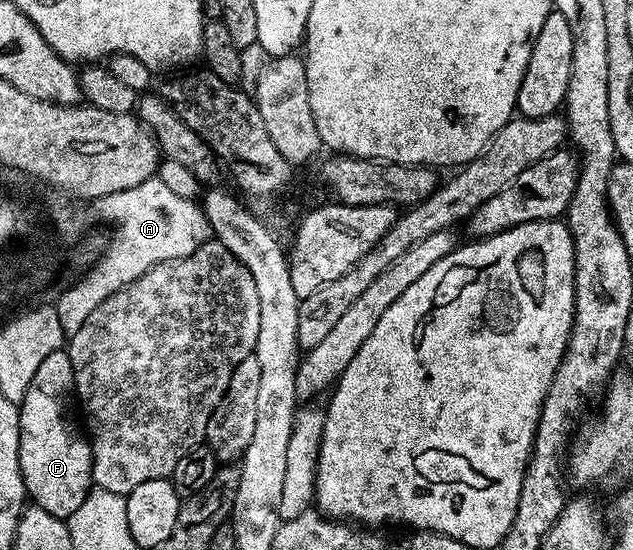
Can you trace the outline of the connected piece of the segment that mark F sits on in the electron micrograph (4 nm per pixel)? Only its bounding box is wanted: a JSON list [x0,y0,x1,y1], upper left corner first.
[19,349,93,520]

